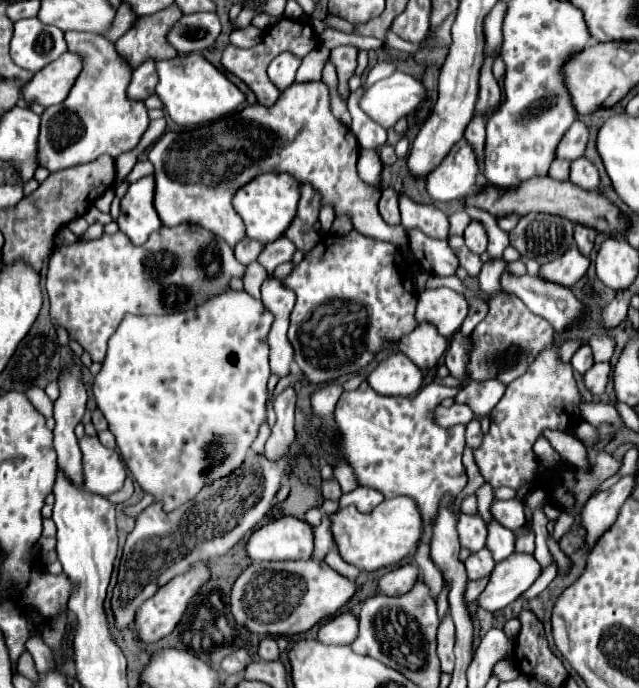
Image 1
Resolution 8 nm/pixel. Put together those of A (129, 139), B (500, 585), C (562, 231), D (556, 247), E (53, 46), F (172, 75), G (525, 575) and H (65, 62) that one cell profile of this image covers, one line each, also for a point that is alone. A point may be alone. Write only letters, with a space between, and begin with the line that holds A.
A
B G
C D
E
F
H

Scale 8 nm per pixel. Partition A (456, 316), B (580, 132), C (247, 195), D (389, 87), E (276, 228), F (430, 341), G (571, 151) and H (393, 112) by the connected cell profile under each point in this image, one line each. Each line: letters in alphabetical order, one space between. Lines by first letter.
A
B G
C E
D H
F

